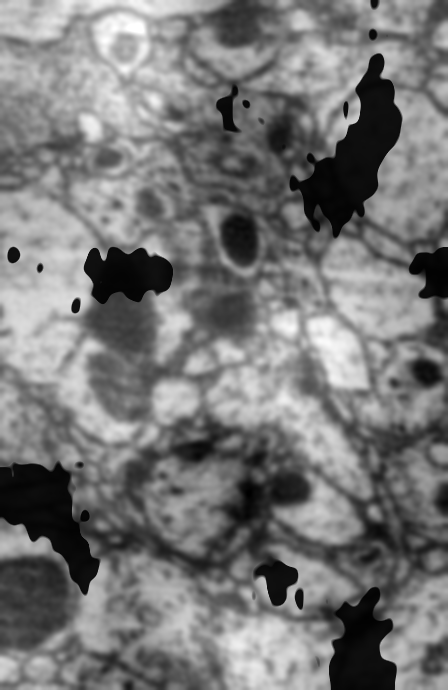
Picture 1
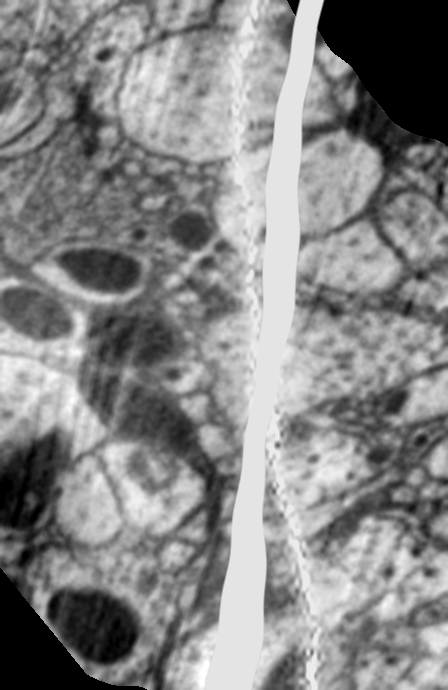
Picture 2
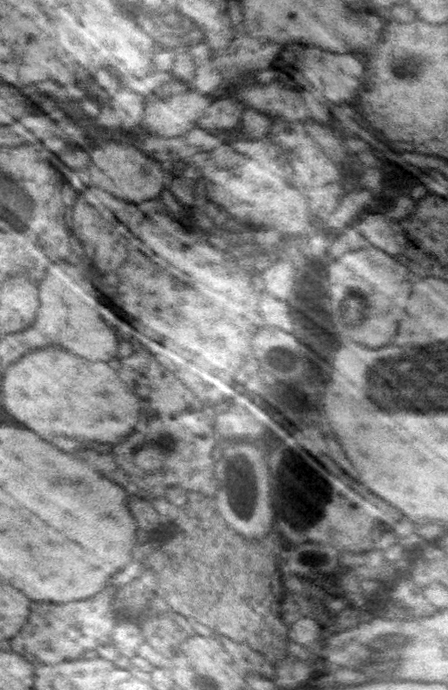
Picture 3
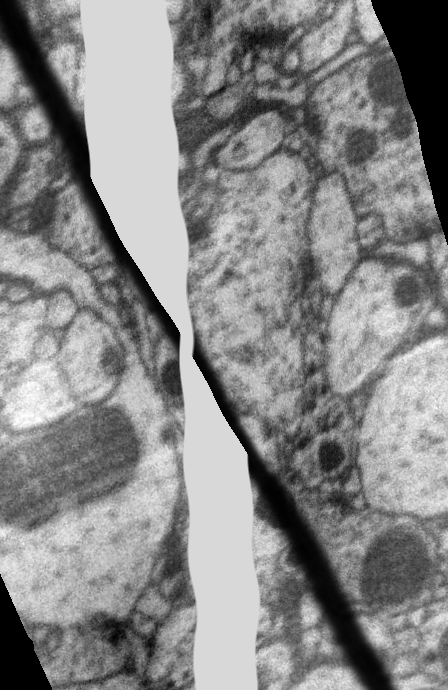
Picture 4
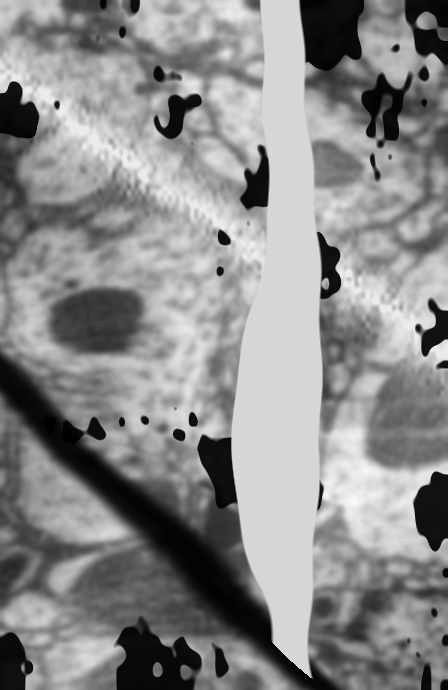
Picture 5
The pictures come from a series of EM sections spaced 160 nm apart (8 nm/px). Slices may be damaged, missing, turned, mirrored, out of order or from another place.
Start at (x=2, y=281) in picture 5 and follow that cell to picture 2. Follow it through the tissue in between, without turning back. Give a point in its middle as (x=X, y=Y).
(x=360, y=259)

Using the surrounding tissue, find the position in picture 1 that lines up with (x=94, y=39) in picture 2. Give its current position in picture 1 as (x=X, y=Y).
(x=363, y=52)

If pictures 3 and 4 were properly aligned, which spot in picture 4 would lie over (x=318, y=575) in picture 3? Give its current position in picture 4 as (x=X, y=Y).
(x=290, y=563)

